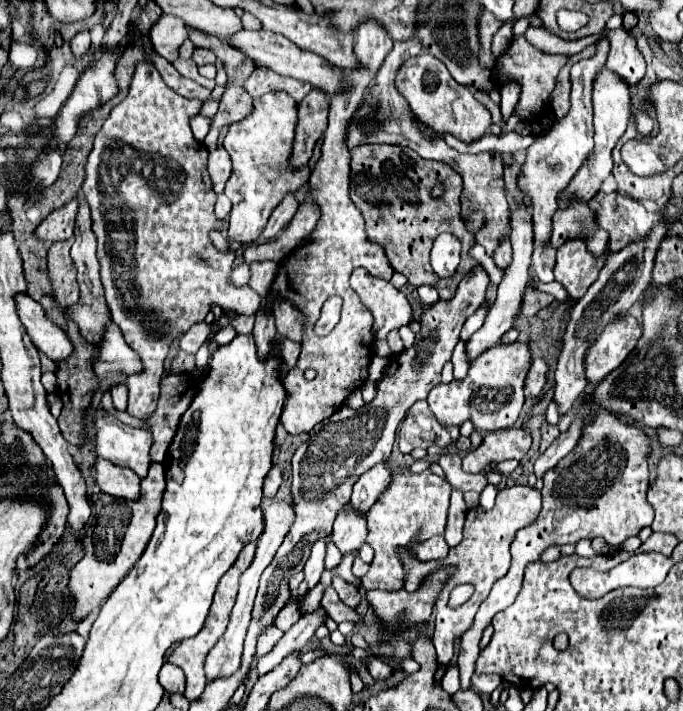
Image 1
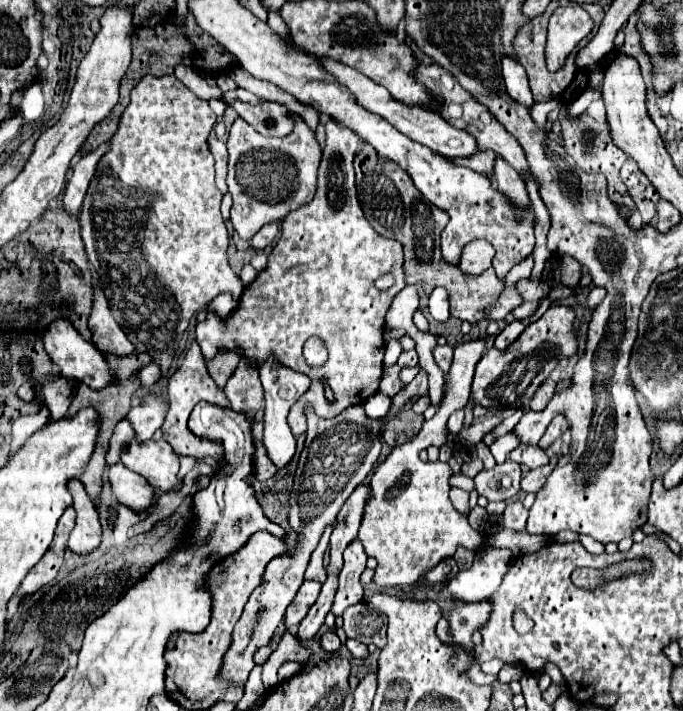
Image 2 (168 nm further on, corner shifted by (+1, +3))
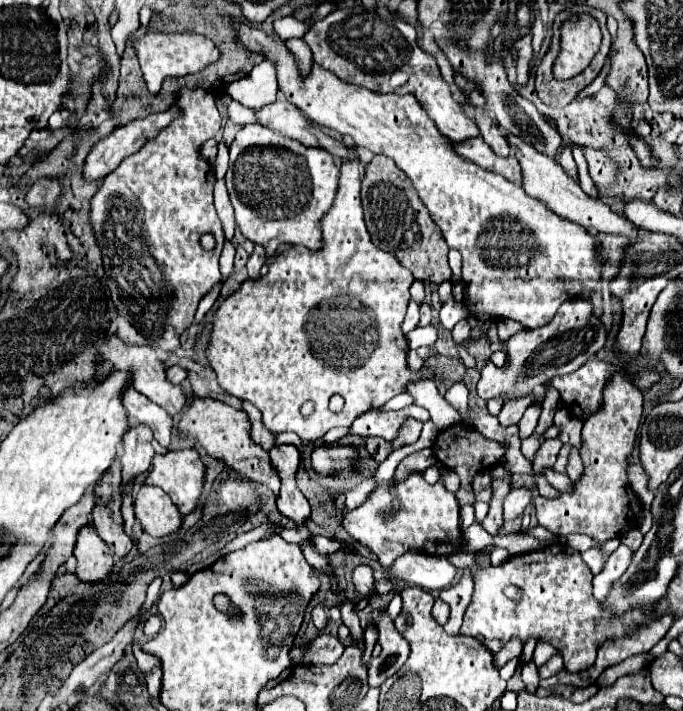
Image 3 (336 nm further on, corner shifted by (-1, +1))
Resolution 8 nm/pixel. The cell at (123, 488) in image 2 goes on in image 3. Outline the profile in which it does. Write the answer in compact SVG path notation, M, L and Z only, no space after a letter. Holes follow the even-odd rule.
M143 485L135 497L135 517L151 537L167 537L183 525L183 515L161 487Z

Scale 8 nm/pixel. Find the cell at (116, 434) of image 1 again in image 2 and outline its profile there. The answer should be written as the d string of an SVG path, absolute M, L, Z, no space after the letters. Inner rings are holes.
M133 437L121 449L121 463L143 475L149 485L161 493L179 489L179 457L163 439L137 441L137 437Z

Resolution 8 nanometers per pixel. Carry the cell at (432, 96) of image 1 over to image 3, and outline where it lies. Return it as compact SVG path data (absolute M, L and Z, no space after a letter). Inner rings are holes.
M509 135L509 145L515 151L515 157L519 159L519 163L523 163L523 183L521 185L527 191L527 195L531 195L535 199L543 199L543 203L547 203L555 213L559 213L561 217L565 217L569 221L575 221L583 227L593 227L595 231L599 231L603 235L623 235L631 243L637 241L637 227L633 227L627 219L623 219L623 215L611 211L599 199L593 199L591 195L587 195L579 187L579 183L573 181L553 157L547 157L547 155L539 153L535 147L531 147L529 143L521 141L515 135Z

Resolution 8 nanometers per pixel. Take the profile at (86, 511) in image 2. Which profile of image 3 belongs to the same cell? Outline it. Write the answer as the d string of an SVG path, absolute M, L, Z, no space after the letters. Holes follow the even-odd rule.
M91 525L83 527L73 551L77 559L77 577L83 583L109 583L113 571L111 549L95 535Z

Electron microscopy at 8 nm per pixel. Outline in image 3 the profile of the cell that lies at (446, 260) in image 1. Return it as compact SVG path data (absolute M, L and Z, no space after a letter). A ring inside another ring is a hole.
M237 25L237 33L239 41L247 49L263 53L277 65L279 91L287 97L287 101L303 109L309 121L351 137L357 147L367 147L373 153L391 157L395 165L405 171L421 201L429 209L433 223L441 229L447 245L463 255L463 279L467 283L467 299L463 305L471 315L489 317L493 321L511 319L519 321L527 329L535 329L547 325L561 303L593 291L593 283L601 279L601 267L605 263L601 243L597 243L585 227L559 217L543 201L529 197L519 183L511 183L503 175L485 171L477 163L459 157L453 151L451 139L447 139L435 127L413 95L375 95L363 87L351 87L349 83L343 83L337 75L323 71L319 65L315 65L311 75L303 79L297 75L295 61L291 55L287 55L287 49L277 35L267 35L263 29L251 25Z

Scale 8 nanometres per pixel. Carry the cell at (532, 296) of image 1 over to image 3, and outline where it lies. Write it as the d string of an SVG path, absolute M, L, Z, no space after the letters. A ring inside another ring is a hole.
M375 155L373 161L367 165L365 179L361 183L361 201L365 211L365 225L371 235L371 241L397 257L397 261L413 273L415 279L421 281L445 281L451 279L451 269L447 263L447 243L431 223L427 215L427 207L419 199L417 191L413 189L411 181L399 167L389 159Z

